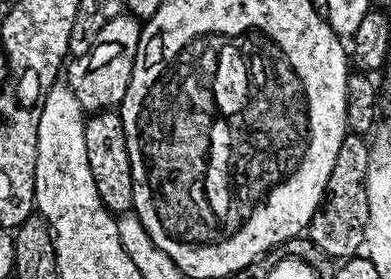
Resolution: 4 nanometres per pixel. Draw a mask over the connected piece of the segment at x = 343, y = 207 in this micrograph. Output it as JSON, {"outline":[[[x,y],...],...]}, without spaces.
{"outline":[[[348,133],[344,141],[340,141],[340,153],[336,153],[336,165],[332,165],[322,204],[310,219],[308,237],[325,255],[338,261],[357,256],[364,247],[364,231],[369,213],[366,192],[369,151],[370,143],[361,135]]]}

